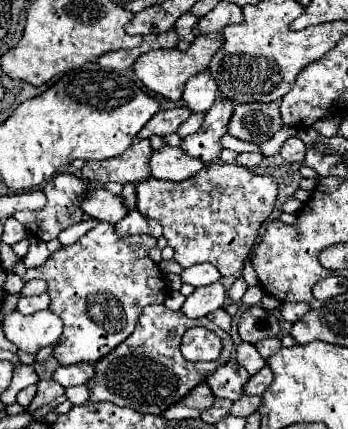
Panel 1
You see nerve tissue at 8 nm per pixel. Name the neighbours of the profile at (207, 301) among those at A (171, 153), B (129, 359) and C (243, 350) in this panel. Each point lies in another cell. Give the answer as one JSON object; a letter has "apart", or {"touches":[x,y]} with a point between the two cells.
{"A":"apart","B":{"touches":[191,317]},"C":"apart"}

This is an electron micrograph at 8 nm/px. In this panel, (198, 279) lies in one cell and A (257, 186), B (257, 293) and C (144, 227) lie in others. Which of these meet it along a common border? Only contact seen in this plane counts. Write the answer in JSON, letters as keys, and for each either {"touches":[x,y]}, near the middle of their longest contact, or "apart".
{"A":{"touches":[203,263]},"B":"apart","C":"apart"}

